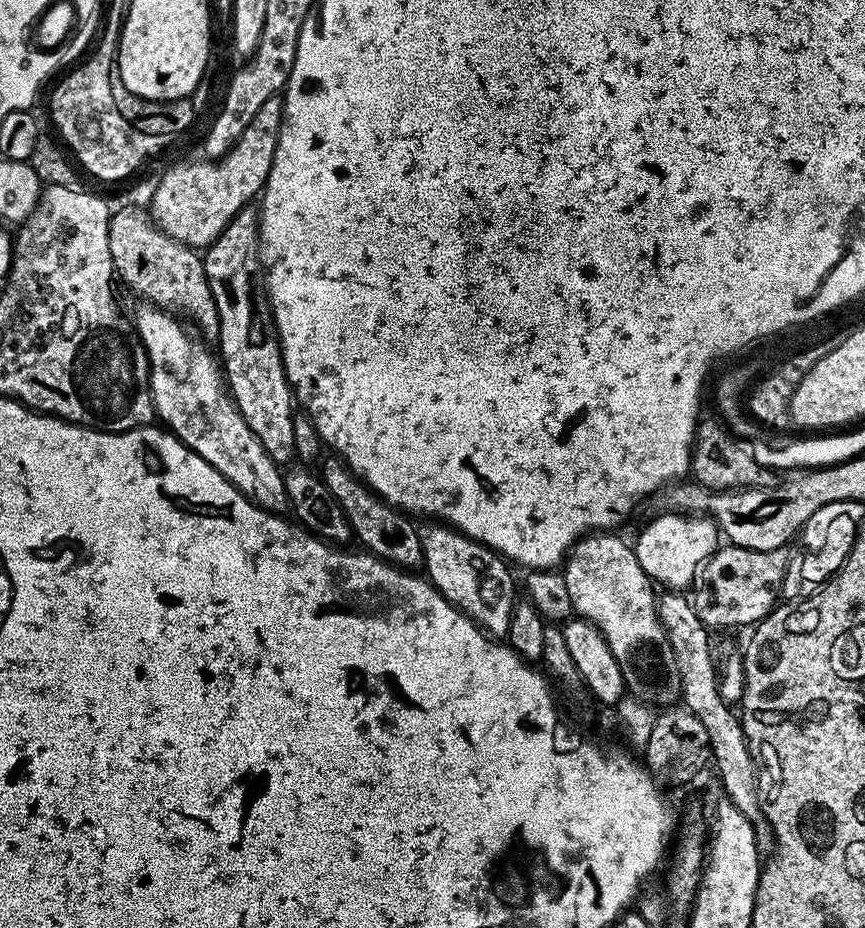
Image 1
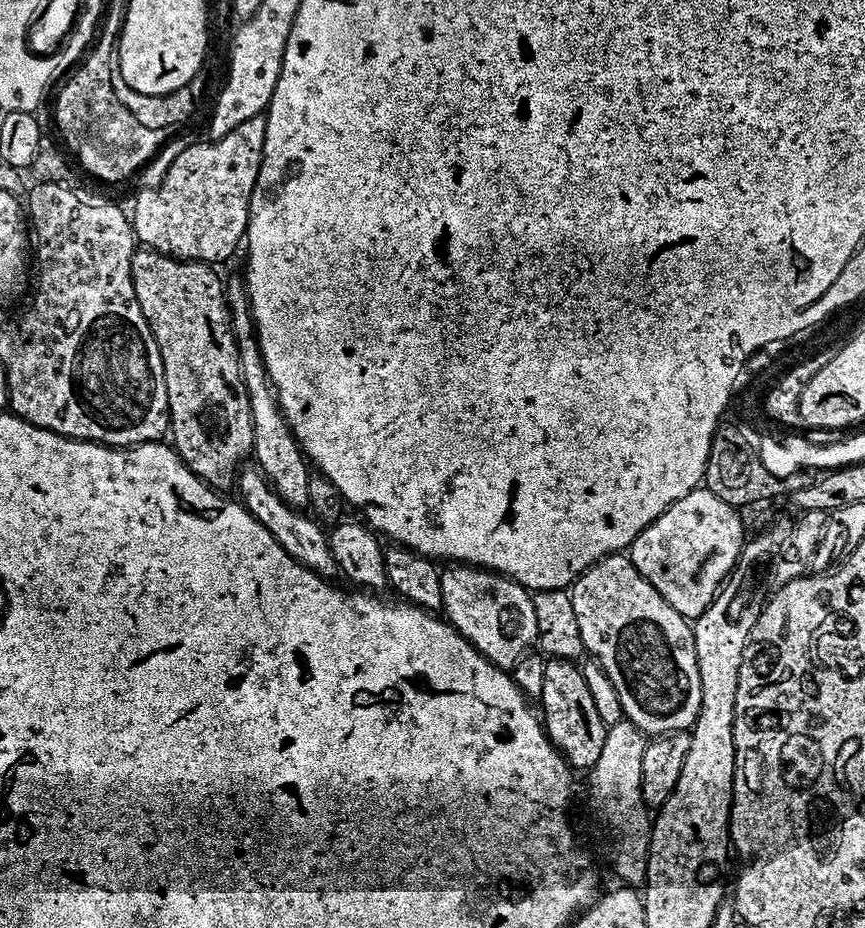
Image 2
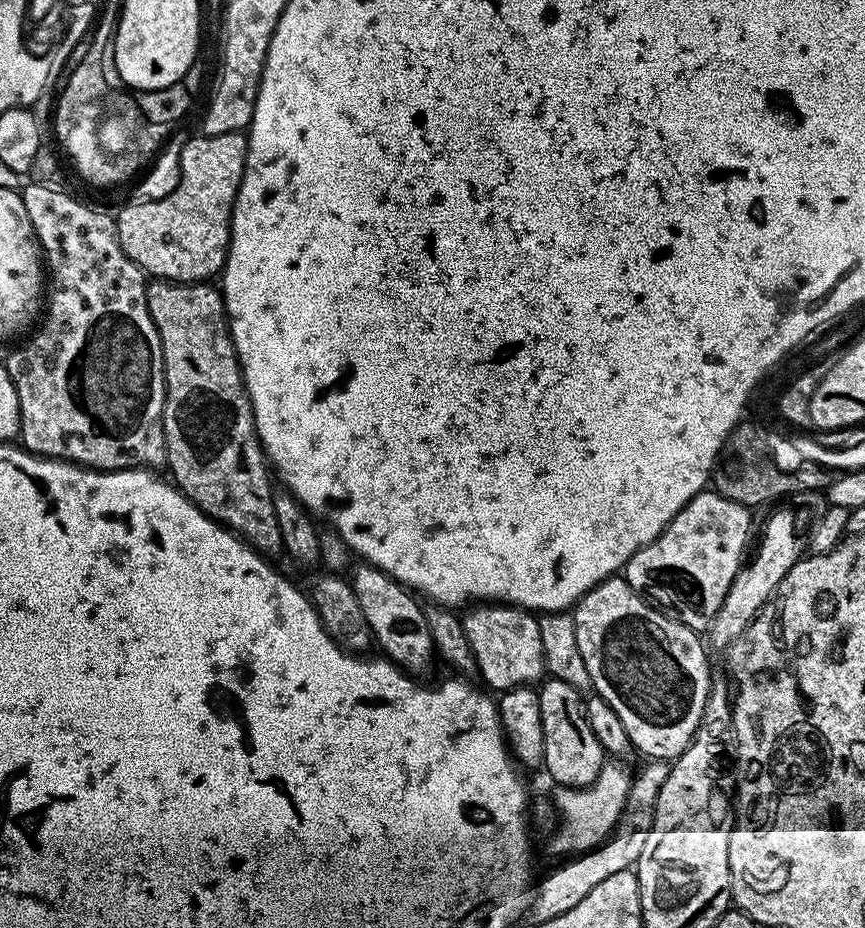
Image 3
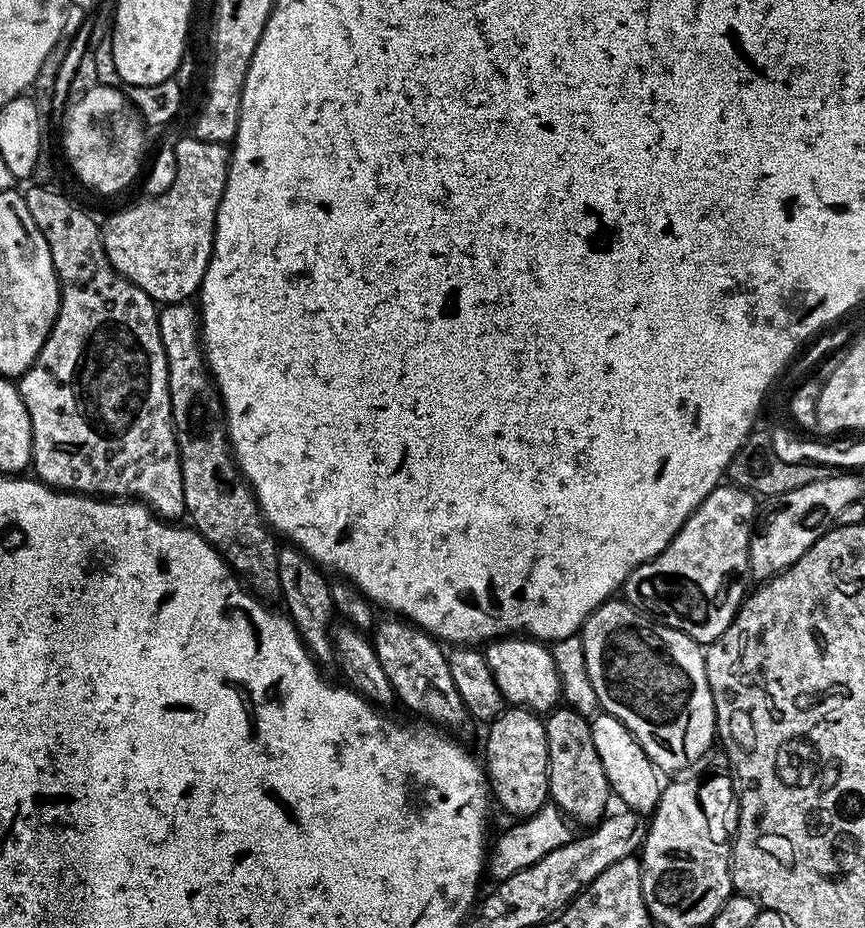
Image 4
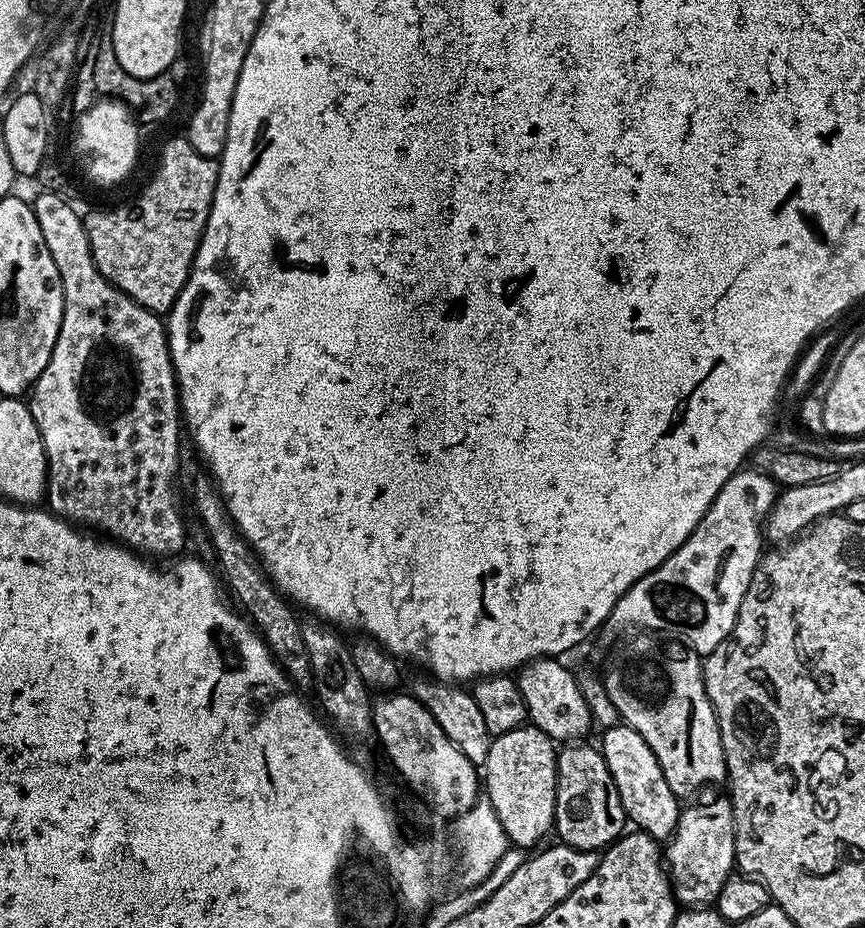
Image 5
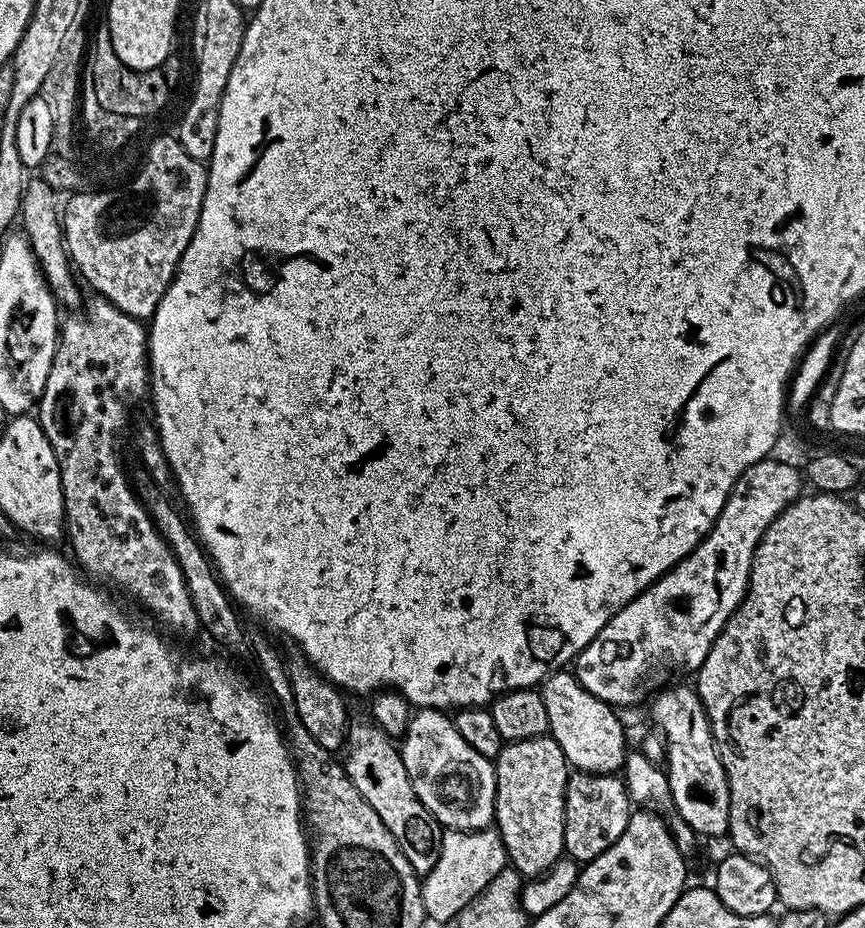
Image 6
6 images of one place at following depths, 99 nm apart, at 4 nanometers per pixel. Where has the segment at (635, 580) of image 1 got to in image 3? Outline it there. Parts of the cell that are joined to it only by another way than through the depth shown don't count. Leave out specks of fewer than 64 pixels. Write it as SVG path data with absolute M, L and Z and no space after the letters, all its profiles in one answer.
M623 575L608 577L594 586L574 606L578 647L592 679L591 691L618 714L628 735L628 743L644 758L671 762L690 746L700 725L702 710L708 701L712 676L708 672L708 656L701 637L692 628L679 624L640 596Z

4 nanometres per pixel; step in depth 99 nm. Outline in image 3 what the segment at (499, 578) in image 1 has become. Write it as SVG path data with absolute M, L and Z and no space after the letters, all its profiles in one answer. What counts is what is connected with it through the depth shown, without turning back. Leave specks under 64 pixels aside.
M497 603L495 606L476 606L468 611L462 616L464 633L476 659L476 672L489 684L487 687L493 693L536 686L545 679L546 669L542 637L539 634L539 619L529 609Z

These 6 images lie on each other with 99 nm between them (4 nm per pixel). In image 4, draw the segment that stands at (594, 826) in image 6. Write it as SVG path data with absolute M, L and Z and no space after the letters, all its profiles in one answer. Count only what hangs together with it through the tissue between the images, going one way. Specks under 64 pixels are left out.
M557 706L547 713L544 729L548 739L548 795L551 803L569 821L577 820L580 824L595 826L605 819L609 811L608 798L613 793L595 749L589 721L589 717L575 712L569 706Z

